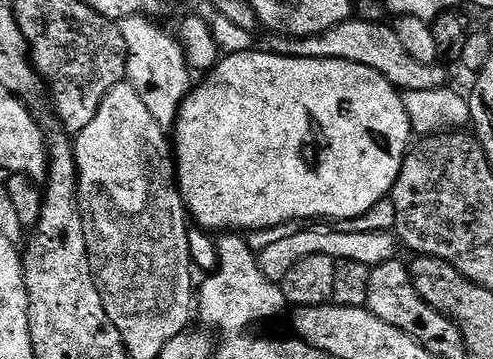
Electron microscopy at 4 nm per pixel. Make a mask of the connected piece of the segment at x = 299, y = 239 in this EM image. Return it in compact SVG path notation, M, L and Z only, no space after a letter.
M306 227L289 238L282 238L266 248L260 249L257 256L258 266L261 267L263 274L271 282L280 285L281 281L287 278L287 274L291 274L291 270L296 264L303 258L311 258L312 256L330 256L331 259L338 262L342 260L359 262L360 264L366 264L369 269L376 266L376 264L385 264L387 261L394 259L395 252L393 252L393 244L395 245L395 236L393 232L339 234L332 230L316 232L313 228L316 227Z

